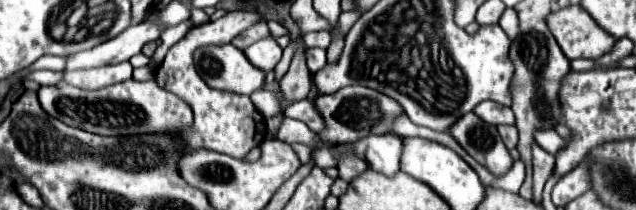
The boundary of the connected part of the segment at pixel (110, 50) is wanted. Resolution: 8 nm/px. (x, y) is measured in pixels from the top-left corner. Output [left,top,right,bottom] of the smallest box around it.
[66,21,160,71]

